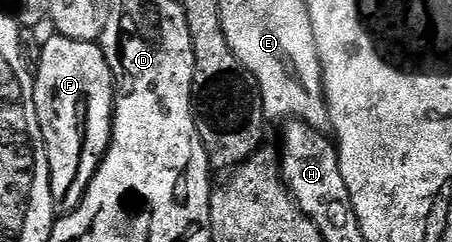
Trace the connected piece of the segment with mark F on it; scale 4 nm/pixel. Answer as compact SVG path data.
M60 36L44 42L33 95L49 157L53 209L58 215L70 214L79 208L113 136L115 83L100 45Z

